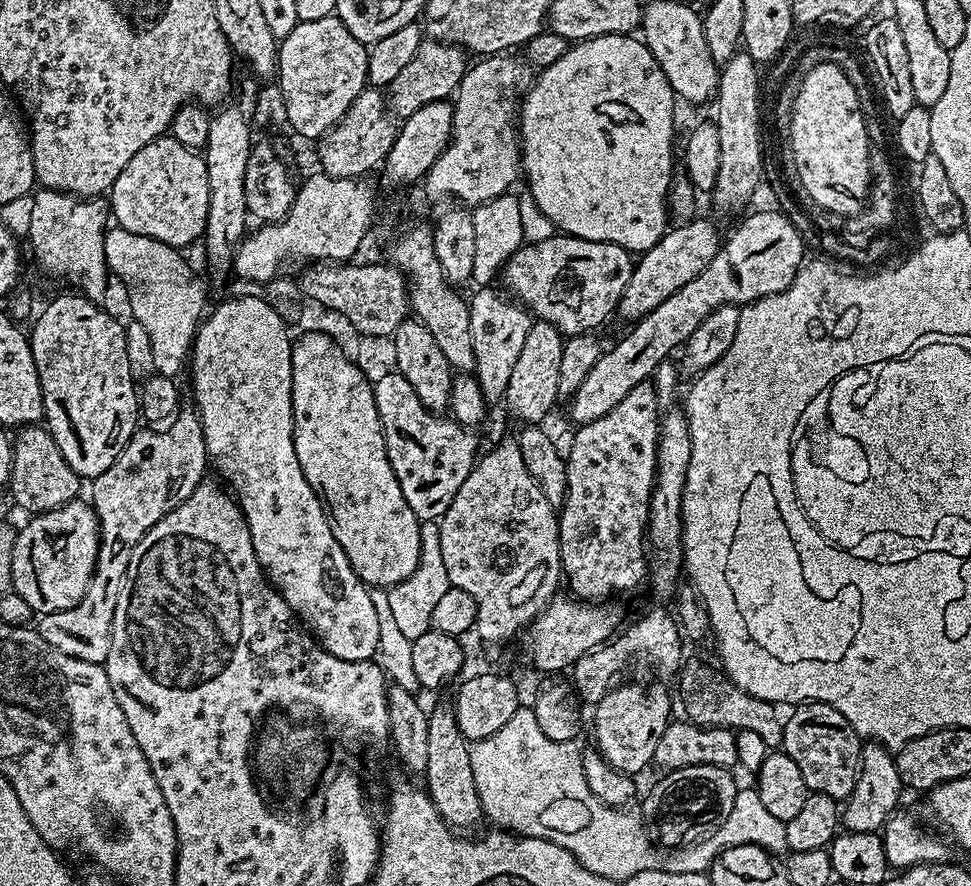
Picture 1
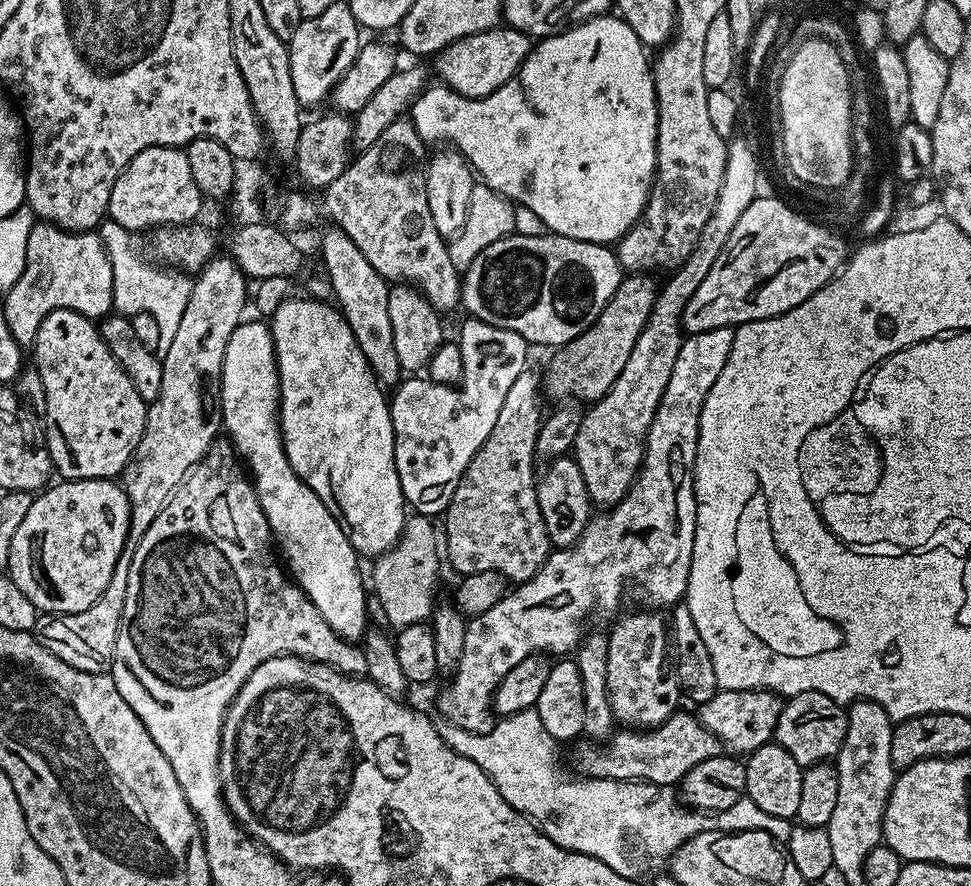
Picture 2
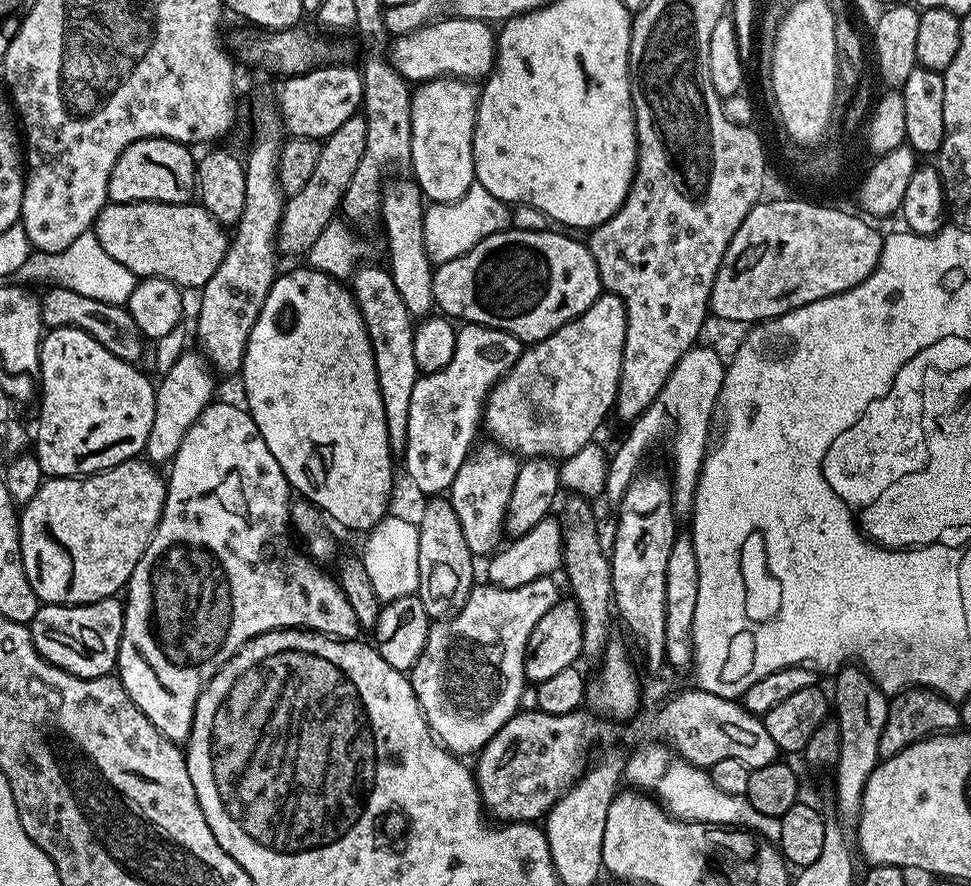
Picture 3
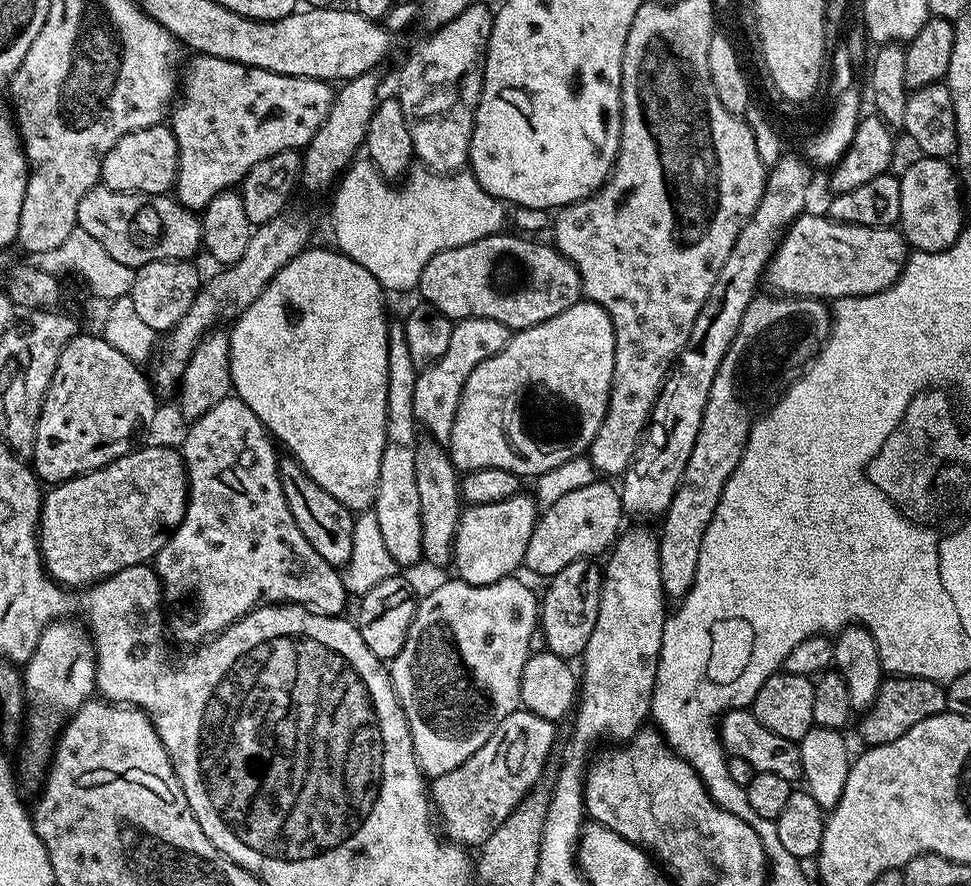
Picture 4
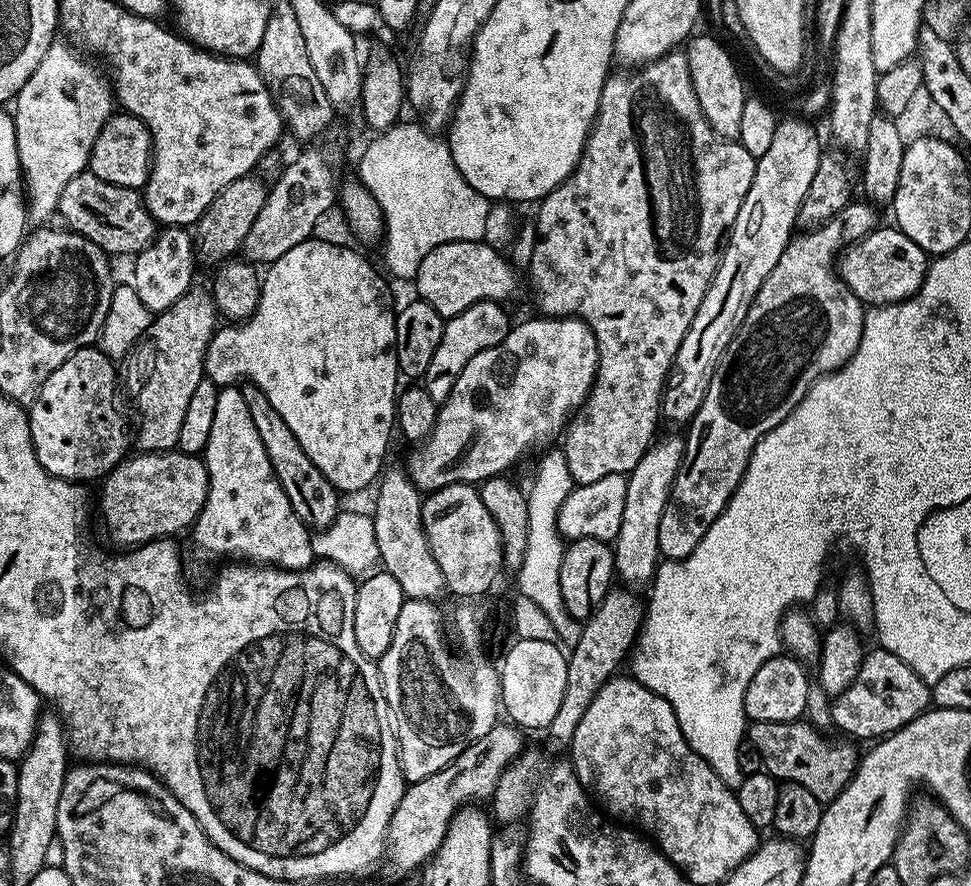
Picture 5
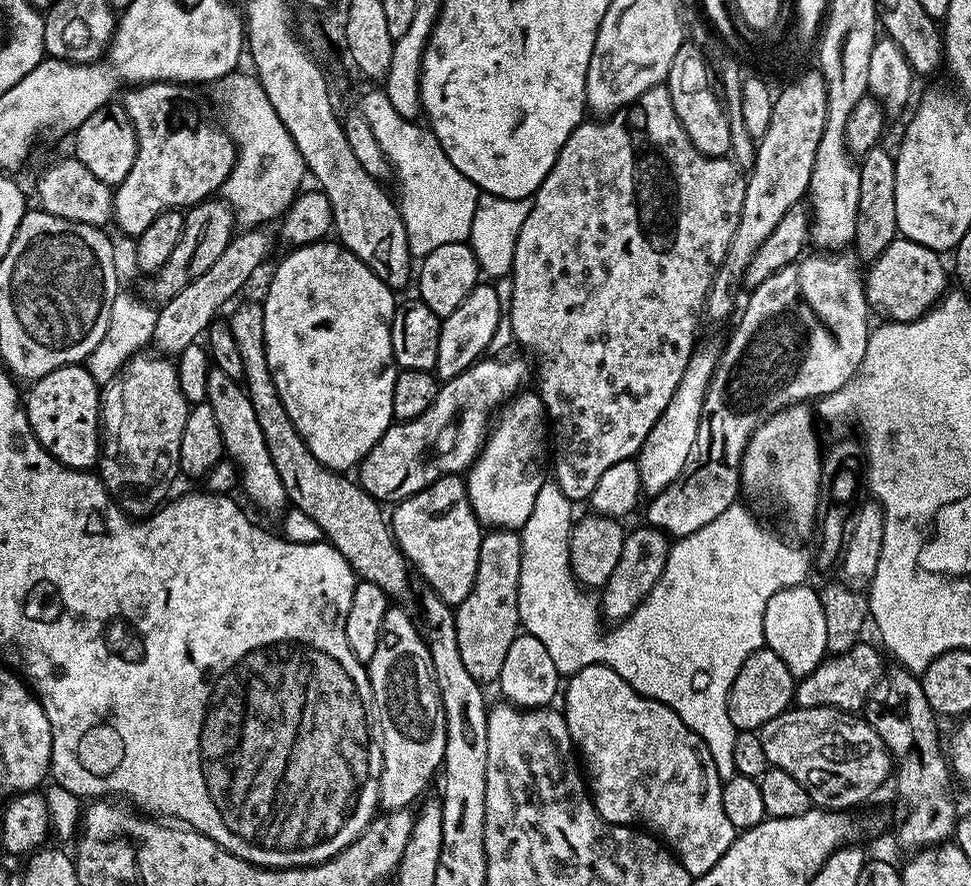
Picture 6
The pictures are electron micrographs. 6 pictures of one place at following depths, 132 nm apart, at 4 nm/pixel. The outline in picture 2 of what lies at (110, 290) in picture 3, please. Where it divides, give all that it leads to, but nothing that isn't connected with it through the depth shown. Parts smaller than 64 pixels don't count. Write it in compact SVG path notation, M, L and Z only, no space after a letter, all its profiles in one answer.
M111 218L105 219L98 229L101 244L110 262L110 270L114 278L114 294L112 306L117 313L129 318L145 312L158 322L158 346L155 351L164 353L170 350L170 342L178 331L178 325L182 314L186 311L186 302L190 302L190 290L193 277L187 272L169 270L151 259L143 260L136 249L133 233L127 228L118 226Z

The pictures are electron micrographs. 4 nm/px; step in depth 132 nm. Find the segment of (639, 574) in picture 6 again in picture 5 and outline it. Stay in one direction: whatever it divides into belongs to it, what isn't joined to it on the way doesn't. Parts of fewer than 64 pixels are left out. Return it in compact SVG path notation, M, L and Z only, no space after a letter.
M613 586L608 589L608 593L602 598L602 602L597 606L592 615L583 621L580 637L576 644L571 645L570 655L568 656L568 669L566 670L566 694L562 694L562 702L558 705L558 715L554 717L554 722L546 730L548 744L552 748L567 749L574 738L574 730L578 730L578 722L582 722L582 714L586 714L586 706L594 702L598 690L610 679L617 675L620 663L625 663L626 657L633 649L646 611L645 605L635 596L635 591L629 590L624 586Z

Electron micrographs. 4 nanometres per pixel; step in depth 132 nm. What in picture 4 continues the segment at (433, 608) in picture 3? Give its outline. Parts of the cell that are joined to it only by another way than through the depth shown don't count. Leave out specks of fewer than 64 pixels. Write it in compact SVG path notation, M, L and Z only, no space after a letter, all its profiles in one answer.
M424 434L417 439L414 454L414 474L418 474L418 499L422 505L422 548L424 560L432 564L452 564L452 547L462 511L461 477L452 464L447 447L441 441Z

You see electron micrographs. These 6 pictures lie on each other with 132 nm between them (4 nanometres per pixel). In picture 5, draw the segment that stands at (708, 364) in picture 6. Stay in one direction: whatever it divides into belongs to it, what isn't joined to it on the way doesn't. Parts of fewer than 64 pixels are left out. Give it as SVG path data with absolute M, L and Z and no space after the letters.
M668 436L665 440L657 439L655 442L651 444L646 450L646 454L640 461L638 462L638 466L634 466L634 470L632 472L627 473L628 485L626 486L626 506L622 510L622 526L618 526L618 534L616 535L616 539L614 541L614 551L616 553L616 571L615 575L617 577L620 576L625 585L628 586L636 586L632 584L644 584L647 585L649 581L651 581L652 577L656 574L656 569L658 565L661 563L662 557L660 555L660 547L658 546L658 522L662 522L662 510L666 506L666 502L668 501L668 495L670 494L670 490L672 489L672 483L674 482L674 478L678 474L678 470L680 469L680 463L682 462L682 458L684 457L684 440L681 437L676 436Z

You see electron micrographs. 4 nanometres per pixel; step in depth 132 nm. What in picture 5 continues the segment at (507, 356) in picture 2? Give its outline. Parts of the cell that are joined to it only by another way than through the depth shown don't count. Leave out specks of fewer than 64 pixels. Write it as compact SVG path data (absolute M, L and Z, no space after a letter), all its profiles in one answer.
M495 300L474 302L474 306L466 306L462 314L449 316L445 319L442 330L442 342L438 342L438 350L434 350L434 358L430 358L430 366L426 366L426 374L422 377L422 386L430 398L439 406L450 398L450 390L454 390L454 382L458 382L458 374L466 370L470 358L482 354L482 350L490 350L498 346L506 338L506 334L513 326L508 320L508 312L503 303Z

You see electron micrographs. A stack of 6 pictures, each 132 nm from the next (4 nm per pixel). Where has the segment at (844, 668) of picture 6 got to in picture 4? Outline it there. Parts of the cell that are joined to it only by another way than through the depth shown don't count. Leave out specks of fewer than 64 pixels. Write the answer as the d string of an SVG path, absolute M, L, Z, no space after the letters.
M889 675L881 682L874 702L861 715L864 717L860 720L860 736L868 746L894 742L894 738L902 738L902 734L910 730L910 726L918 726L918 722L942 714L947 706L946 688L941 681L917 676Z

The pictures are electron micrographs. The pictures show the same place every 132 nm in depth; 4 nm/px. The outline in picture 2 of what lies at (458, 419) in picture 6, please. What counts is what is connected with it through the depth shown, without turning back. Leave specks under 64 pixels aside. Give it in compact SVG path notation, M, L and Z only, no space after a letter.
M648 274L625 275L596 321L578 338L549 355L548 365L542 368L542 388L553 396L553 401L595 402L614 386L614 378L622 374L622 366L626 366L630 350L634 350L634 342L638 342L638 334L642 334L646 318L652 313L658 291L658 284L652 280Z

